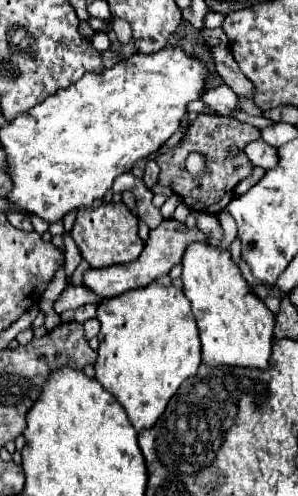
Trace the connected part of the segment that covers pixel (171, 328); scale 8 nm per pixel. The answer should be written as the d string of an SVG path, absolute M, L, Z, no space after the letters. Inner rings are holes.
M153 281L147 287L125 291L97 307L101 321L95 379L125 407L137 431L155 425L169 397L185 377L197 373L201 363L201 341L191 313L191 303L175 285Z

